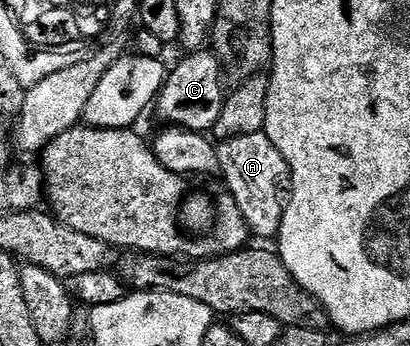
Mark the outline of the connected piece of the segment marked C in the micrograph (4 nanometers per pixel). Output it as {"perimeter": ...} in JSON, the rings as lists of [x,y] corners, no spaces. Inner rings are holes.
{"perimeter":[[[210,48],[195,50],[182,57],[186,58],[180,59],[166,75],[166,83],[156,99],[156,111],[170,126],[199,132],[213,131],[216,120],[220,120],[224,101],[222,65]]]}

